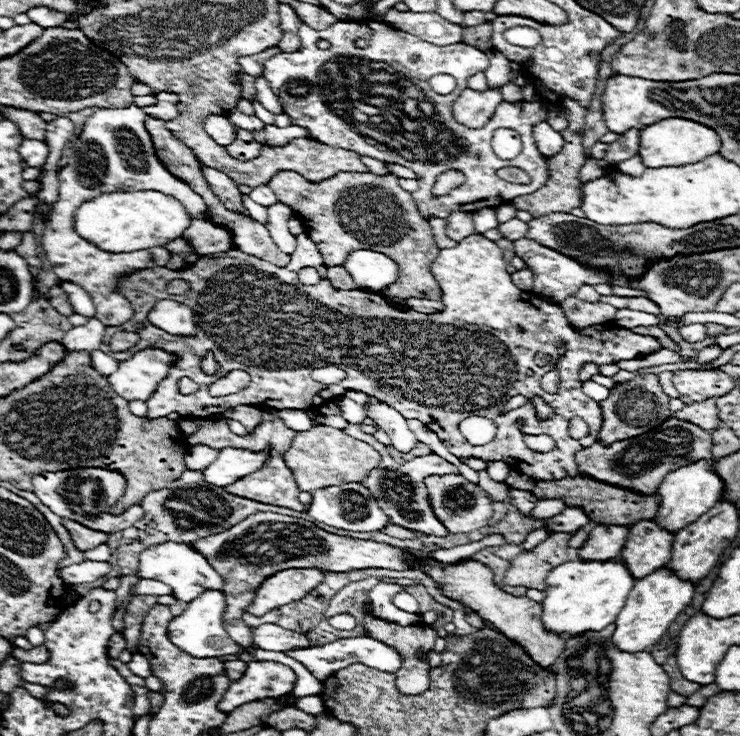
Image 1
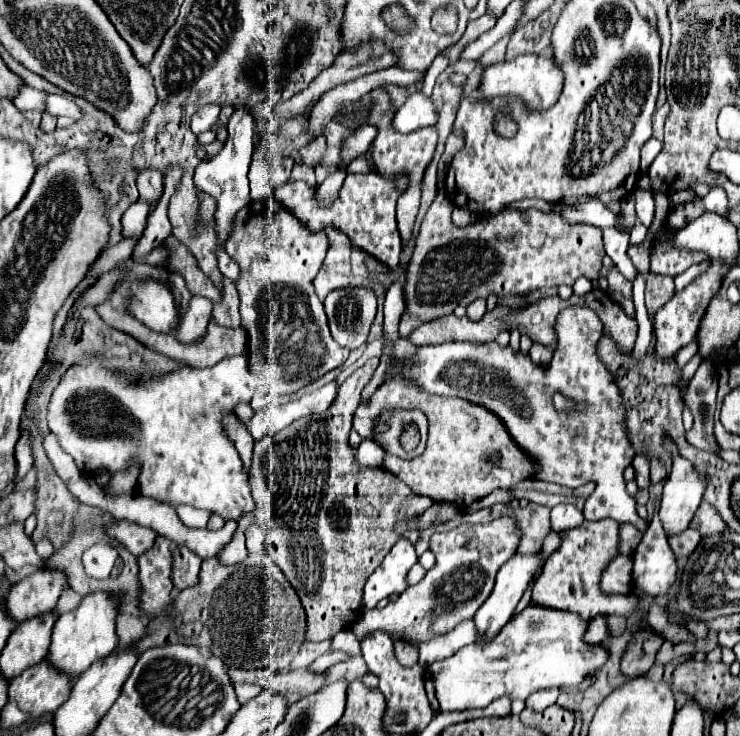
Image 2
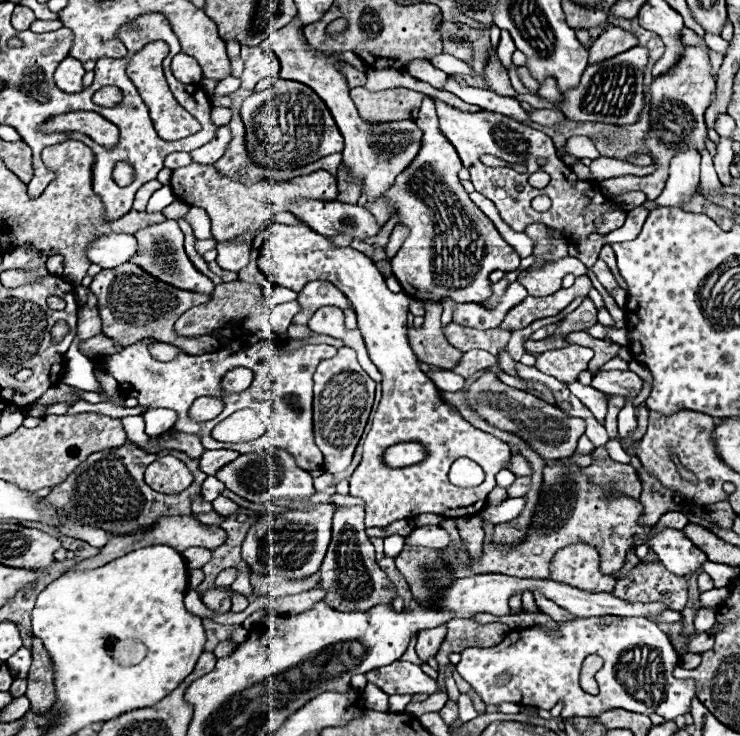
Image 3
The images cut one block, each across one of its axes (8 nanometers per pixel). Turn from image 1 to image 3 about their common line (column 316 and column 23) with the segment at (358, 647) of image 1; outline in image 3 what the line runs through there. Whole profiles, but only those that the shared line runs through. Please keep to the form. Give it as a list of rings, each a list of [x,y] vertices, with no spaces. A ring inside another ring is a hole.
[[[20,648],[14,652],[14,656],[8,658],[8,668],[12,672],[14,678],[26,678],[26,670],[30,668],[30,662],[32,662],[32,656],[30,656],[30,650],[28,648]]]

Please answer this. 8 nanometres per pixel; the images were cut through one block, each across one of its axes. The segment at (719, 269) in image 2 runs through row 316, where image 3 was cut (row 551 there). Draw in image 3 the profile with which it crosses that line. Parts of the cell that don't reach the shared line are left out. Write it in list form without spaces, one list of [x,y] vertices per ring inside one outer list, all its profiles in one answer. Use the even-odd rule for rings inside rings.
[[[662,528],[650,534],[648,546],[658,554],[660,562],[678,576],[688,576],[706,562],[706,554],[696,548],[680,530]]]

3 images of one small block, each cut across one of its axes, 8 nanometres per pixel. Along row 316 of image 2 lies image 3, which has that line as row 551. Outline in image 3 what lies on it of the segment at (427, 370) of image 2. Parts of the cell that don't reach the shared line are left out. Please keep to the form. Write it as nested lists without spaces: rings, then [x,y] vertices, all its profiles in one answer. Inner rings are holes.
[[[570,544],[556,552],[548,580],[560,580],[560,584],[572,584],[586,592],[614,592],[616,584],[612,574],[600,572],[600,554],[590,544]]]

